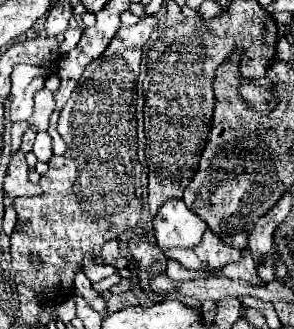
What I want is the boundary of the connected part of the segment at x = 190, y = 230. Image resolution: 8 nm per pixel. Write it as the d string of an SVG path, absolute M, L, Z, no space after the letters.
M170 197L160 207L152 227L154 237L162 249L194 247L200 243L202 233L206 231L206 223L196 213L192 213L182 199L176 197Z

